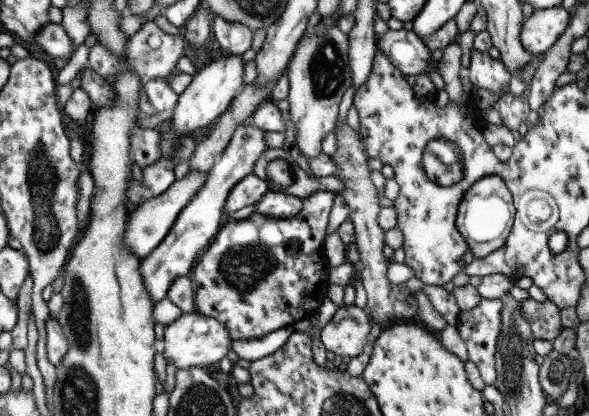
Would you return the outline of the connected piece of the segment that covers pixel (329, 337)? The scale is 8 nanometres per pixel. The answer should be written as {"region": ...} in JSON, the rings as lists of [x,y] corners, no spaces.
{"region":[[[342,305],[319,331],[318,337],[323,347],[334,355],[355,357],[369,339],[369,320],[364,308]]]}

